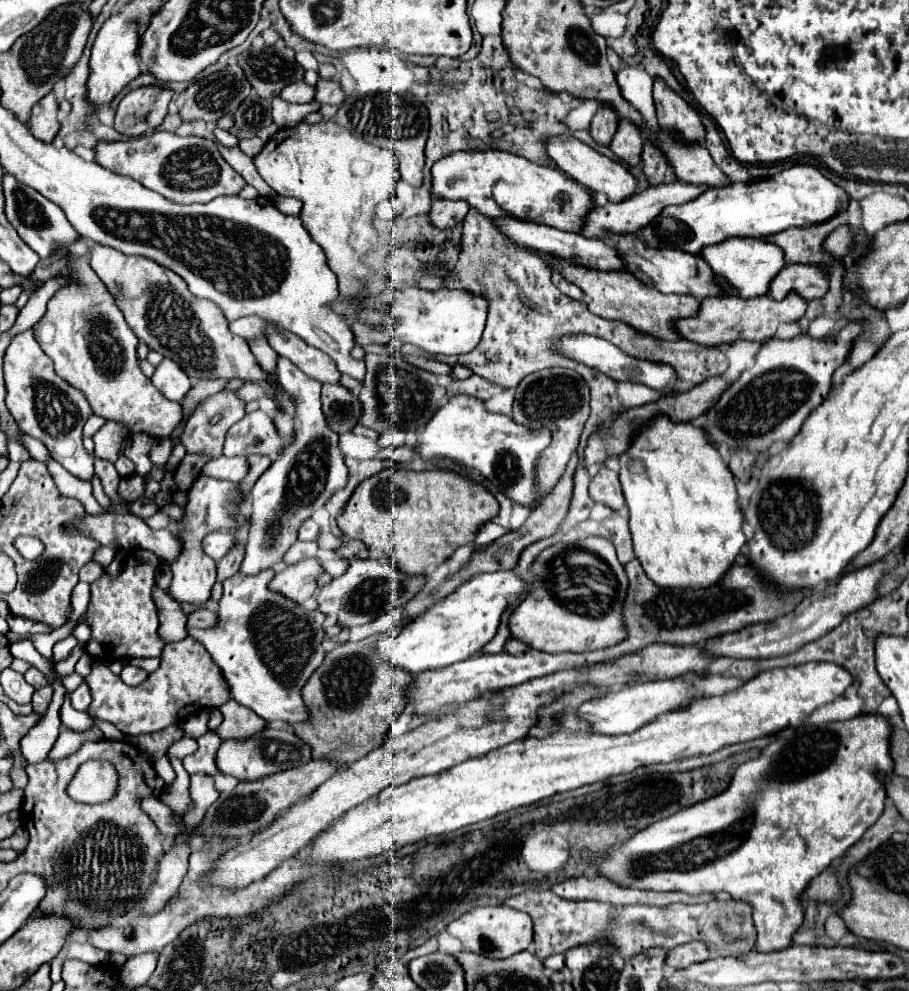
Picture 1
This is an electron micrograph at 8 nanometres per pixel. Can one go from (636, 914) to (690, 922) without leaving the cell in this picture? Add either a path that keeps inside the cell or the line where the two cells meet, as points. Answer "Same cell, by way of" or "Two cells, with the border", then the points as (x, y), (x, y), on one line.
Same cell, by way of (649, 914)

